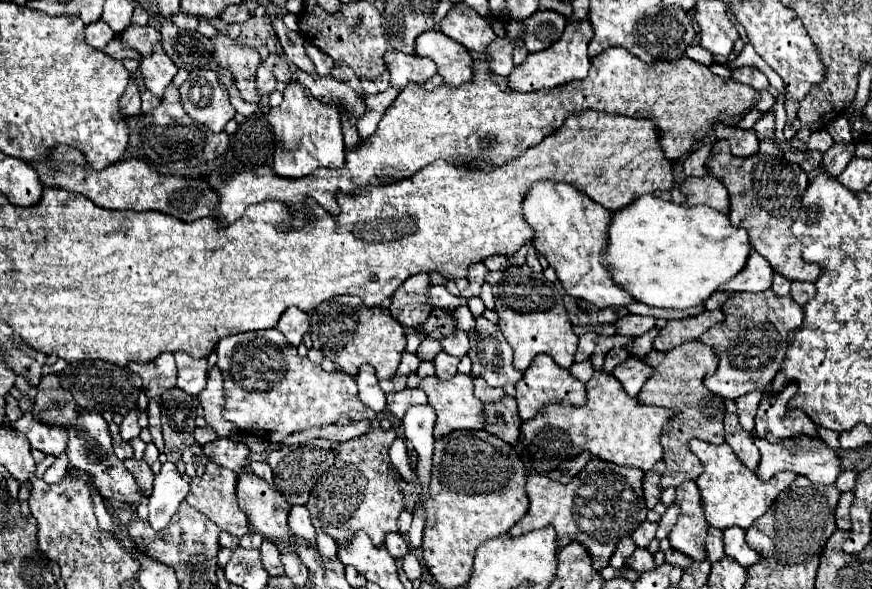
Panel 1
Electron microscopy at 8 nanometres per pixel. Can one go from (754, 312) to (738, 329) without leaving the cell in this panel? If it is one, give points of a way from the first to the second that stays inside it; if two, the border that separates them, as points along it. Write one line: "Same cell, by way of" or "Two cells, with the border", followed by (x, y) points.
Same cell, by way of (746, 321)

